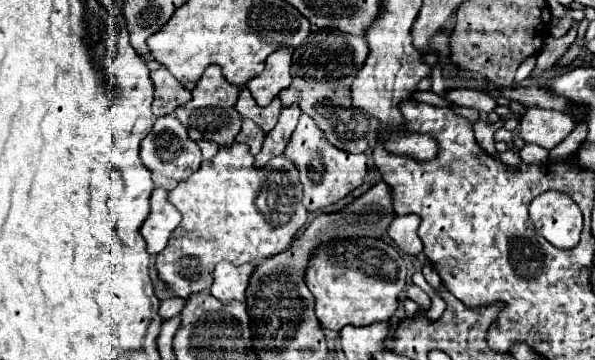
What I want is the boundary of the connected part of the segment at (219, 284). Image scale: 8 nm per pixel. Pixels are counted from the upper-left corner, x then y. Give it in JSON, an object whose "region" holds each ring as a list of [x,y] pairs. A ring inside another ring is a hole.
{"region":[[[220,262],[214,272],[214,284],[210,288],[210,294],[224,304],[230,304],[232,300],[244,302],[248,278],[254,268],[256,268],[256,264],[232,266],[230,262]]]}

